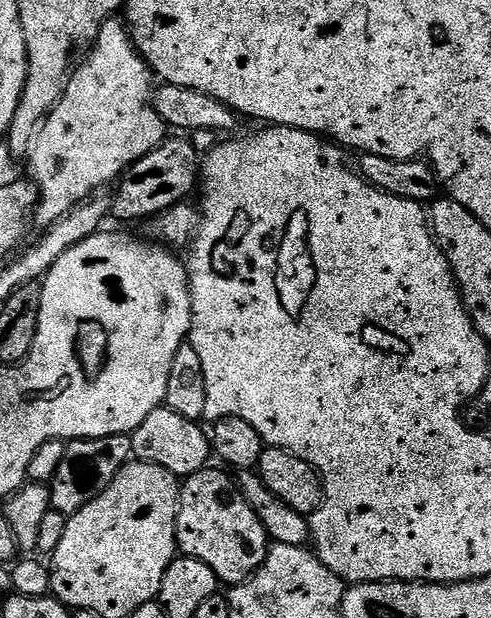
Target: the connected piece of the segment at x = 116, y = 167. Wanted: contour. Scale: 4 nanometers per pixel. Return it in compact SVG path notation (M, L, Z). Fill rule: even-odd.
M120 17L107 19L100 26L98 37L91 44L92 52L84 64L77 66L68 77L62 97L48 114L32 148L28 150L27 174L31 182L40 190L40 201L34 212L35 222L47 229L58 222L66 213L70 213L81 203L93 198L99 187L115 184L129 167L139 159L146 157L166 138L166 128L162 117L158 117L154 106L154 76L148 64L132 43L125 20Z

